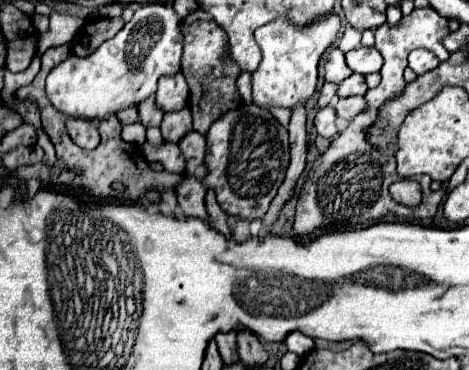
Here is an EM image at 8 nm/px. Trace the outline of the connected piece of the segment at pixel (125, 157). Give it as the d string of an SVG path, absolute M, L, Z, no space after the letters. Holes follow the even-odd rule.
M60 46L60 48L50 48L46 50L46 54L42 54L42 68L38 72L38 76L34 78L32 84L28 86L22 86L16 94L20 98L34 98L40 106L40 112L42 112L42 124L44 124L44 130L46 134L50 136L54 148L56 148L56 156L58 156L58 164L72 170L72 168L78 168L80 170L80 176L82 176L82 188L88 190L94 198L98 200L106 200L106 198L116 198L116 200L122 200L122 202L136 202L140 196L144 196L144 192L148 188L158 188L158 190L164 190L164 188L176 188L176 184L180 182L180 174L170 174L170 172L154 172L148 162L140 156L130 156L122 146L130 146L126 144L122 138L120 138L120 122L116 116L106 116L106 118L96 118L96 128L100 132L100 144L94 148L94 150L84 150L80 146L76 146L68 132L66 132L66 120L68 116L62 114L60 110L56 110L50 100L46 98L46 92L44 92L44 80L48 76L48 72L58 66L62 60L66 60L70 56L70 46ZM116 184L122 184L124 190L116 190L114 186Z

